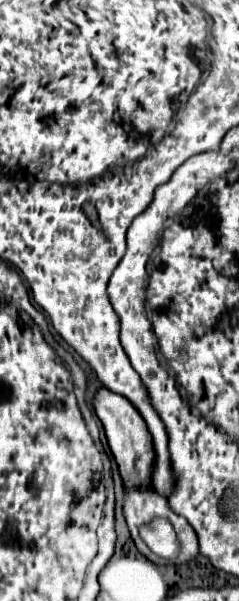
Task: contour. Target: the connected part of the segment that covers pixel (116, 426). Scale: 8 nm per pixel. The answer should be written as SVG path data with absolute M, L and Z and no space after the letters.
M100 388L100 392L96 394L96 400L94 400L94 408L106 430L106 438L108 438L110 450L116 458L124 488L130 488L130 490L152 488L152 456L154 456L152 436L148 436L148 428L144 424L144 418L140 416L140 412L136 412L136 408L132 408L132 404L128 404L128 400L124 396L114 394L108 388Z

